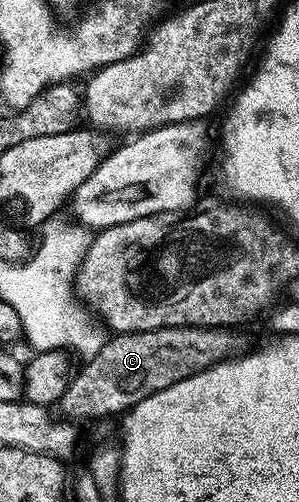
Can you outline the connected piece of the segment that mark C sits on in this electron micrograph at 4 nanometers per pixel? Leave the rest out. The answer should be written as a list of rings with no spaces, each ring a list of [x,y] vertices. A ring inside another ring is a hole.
[[[176,326],[175,328],[159,328],[151,332],[135,332],[134,334],[113,334],[106,341],[105,347],[94,359],[86,361],[82,370],[72,375],[69,386],[63,392],[59,403],[64,417],[69,420],[77,418],[105,418],[108,414],[124,415],[132,410],[135,404],[147,400],[155,392],[163,392],[163,388],[171,388],[171,384],[179,384],[179,380],[187,380],[187,376],[197,374],[201,370],[232,358],[238,353],[237,338],[232,329],[215,326]]]

